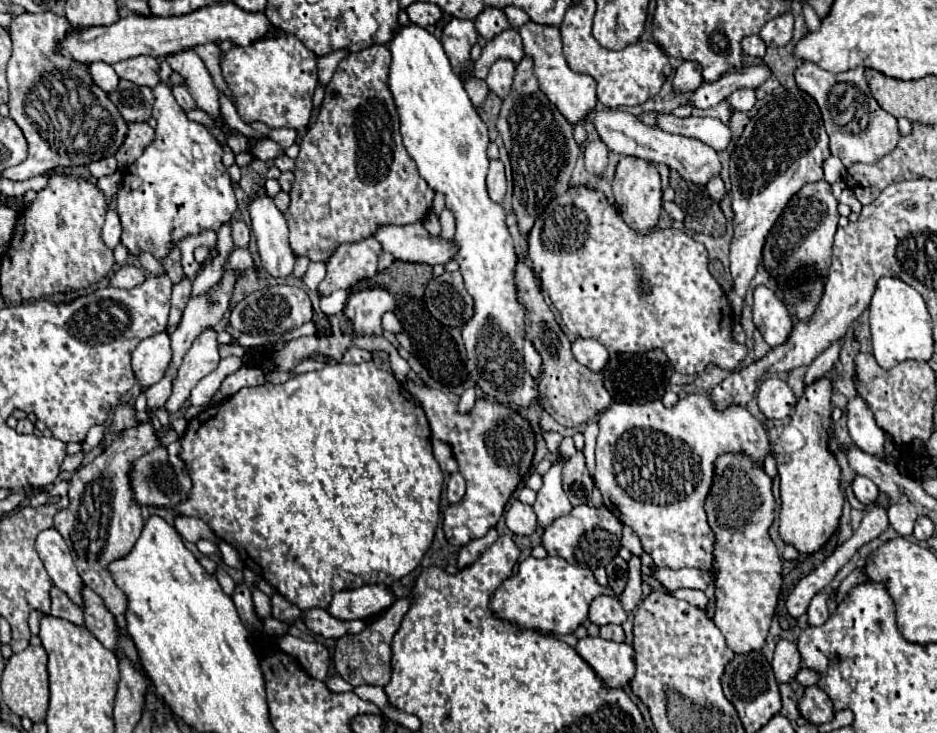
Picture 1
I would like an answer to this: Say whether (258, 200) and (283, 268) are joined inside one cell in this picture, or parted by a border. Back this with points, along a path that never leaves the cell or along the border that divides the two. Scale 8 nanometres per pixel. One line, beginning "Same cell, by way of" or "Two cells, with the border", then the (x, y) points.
Same cell, by way of (266, 228), (287, 254)

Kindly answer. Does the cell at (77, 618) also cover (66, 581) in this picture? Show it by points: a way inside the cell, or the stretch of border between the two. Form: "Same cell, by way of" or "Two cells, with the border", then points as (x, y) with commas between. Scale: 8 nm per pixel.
Two cells, with the border (53, 586), (57, 586), (61, 591), (64, 591), (77, 605), (82, 606)

